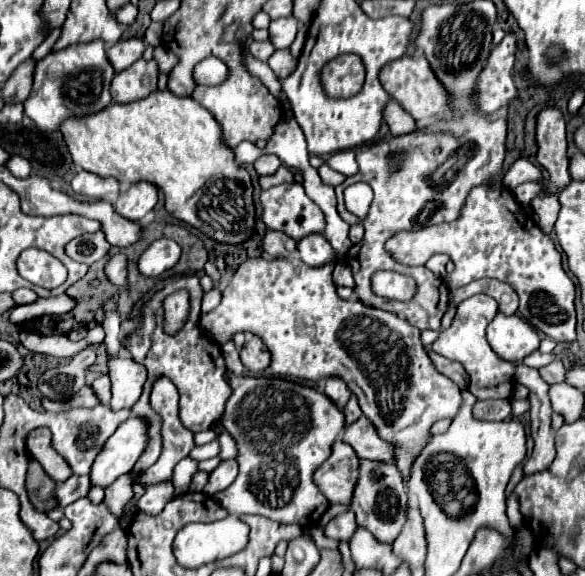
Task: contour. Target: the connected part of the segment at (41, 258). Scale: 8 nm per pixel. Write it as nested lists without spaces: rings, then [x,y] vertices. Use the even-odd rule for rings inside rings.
[[[39,248],[25,250],[17,260],[17,268],[25,280],[43,288],[57,288],[67,278],[63,264]]]

